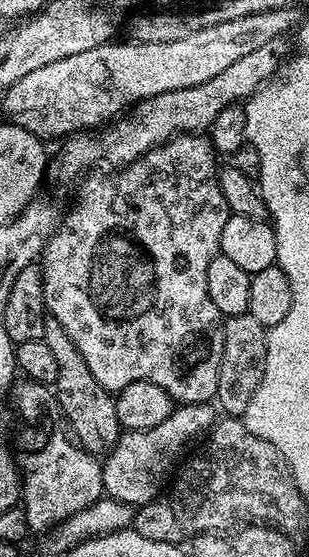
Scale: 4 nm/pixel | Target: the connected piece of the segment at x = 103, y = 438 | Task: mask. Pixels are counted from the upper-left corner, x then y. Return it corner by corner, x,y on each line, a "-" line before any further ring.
46,315
43,339
47,346
51,346
51,354
55,354
55,363
59,365
55,400
60,404
60,415
72,439
90,453
108,453
123,431
117,417
117,401
114,393
99,386
99,382
95,382
95,374
87,370
83,354
79,354
75,342
71,342
71,334
67,334
67,330
63,330
63,326
59,326
59,322
55,322
53,316

